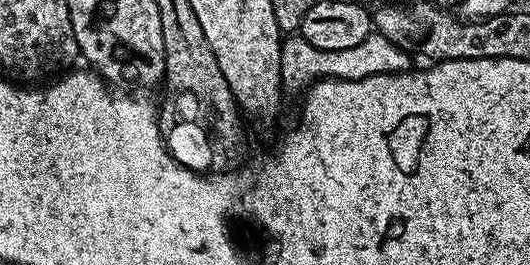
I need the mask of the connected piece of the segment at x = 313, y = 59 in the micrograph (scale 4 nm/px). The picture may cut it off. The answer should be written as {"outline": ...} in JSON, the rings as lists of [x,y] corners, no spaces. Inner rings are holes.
{"outline":[[[376,33],[363,37],[359,45],[351,49],[315,49],[300,37],[286,38],[281,44],[281,78],[284,86],[293,91],[308,88],[323,79],[366,79],[376,75],[392,75],[410,70],[410,52],[401,51],[387,37]]]}

